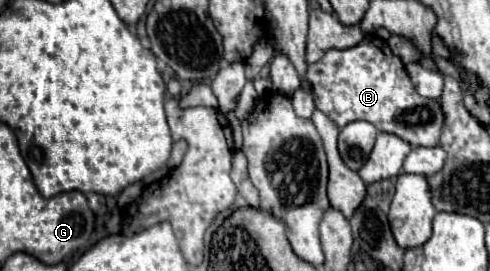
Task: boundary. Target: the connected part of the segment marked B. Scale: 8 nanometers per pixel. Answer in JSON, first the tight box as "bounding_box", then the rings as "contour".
{"bounding_box":[306,35,442,147],"contour":[[[366,35],[362,43],[350,49],[332,49],[324,57],[308,65],[306,83],[312,87],[316,109],[328,115],[336,127],[352,121],[368,121],[382,133],[392,133],[412,147],[436,147],[442,131],[442,111],[438,101],[420,97],[406,75],[404,63],[396,57],[388,43],[376,35]]]}

